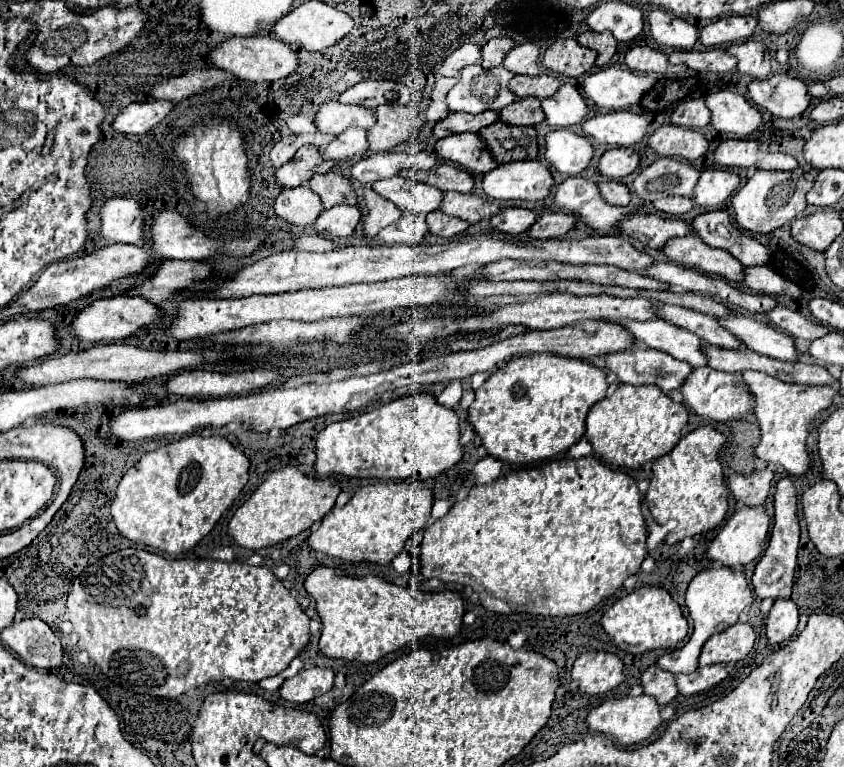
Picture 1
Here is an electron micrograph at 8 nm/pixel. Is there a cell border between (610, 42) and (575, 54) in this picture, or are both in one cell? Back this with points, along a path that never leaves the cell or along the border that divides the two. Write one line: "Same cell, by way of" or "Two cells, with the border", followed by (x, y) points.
Two cells, with the border (577, 39), (580, 45), (583, 45), (584, 47), (589, 47), (590, 49), (597, 51), (597, 59), (595, 65)

